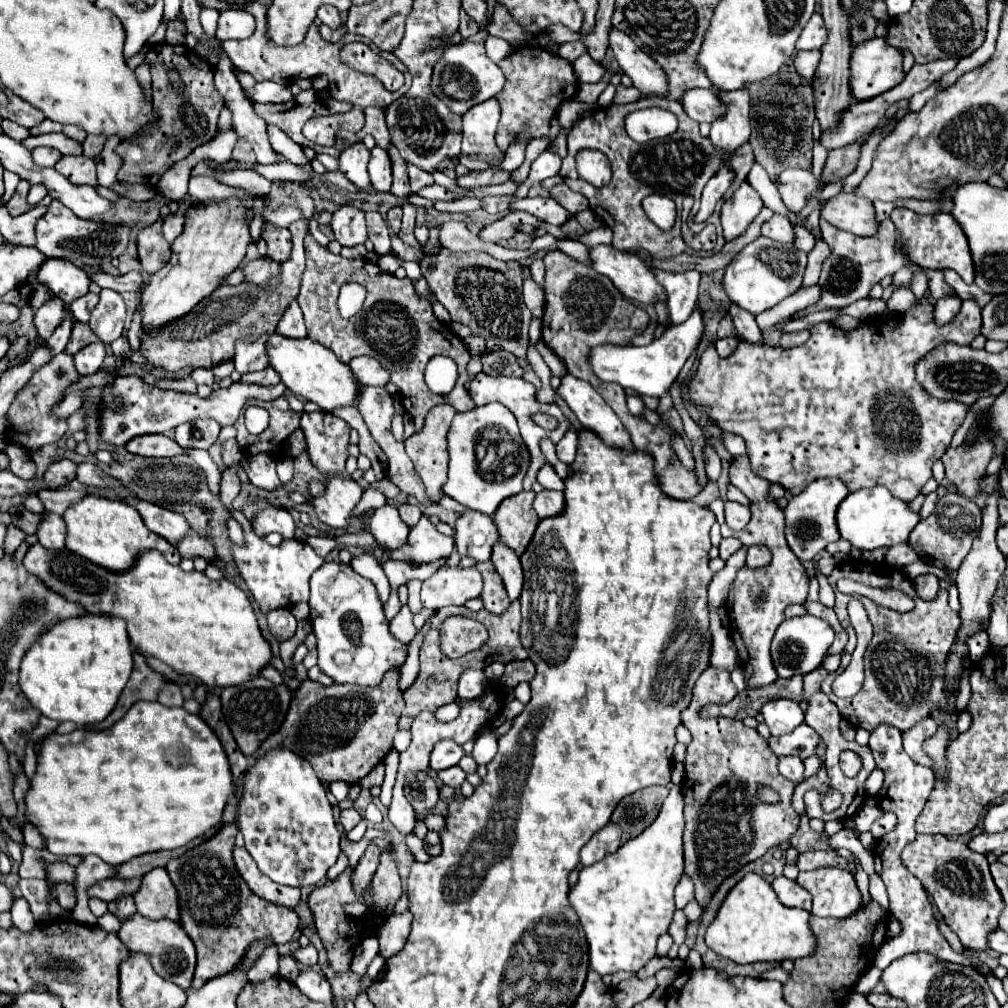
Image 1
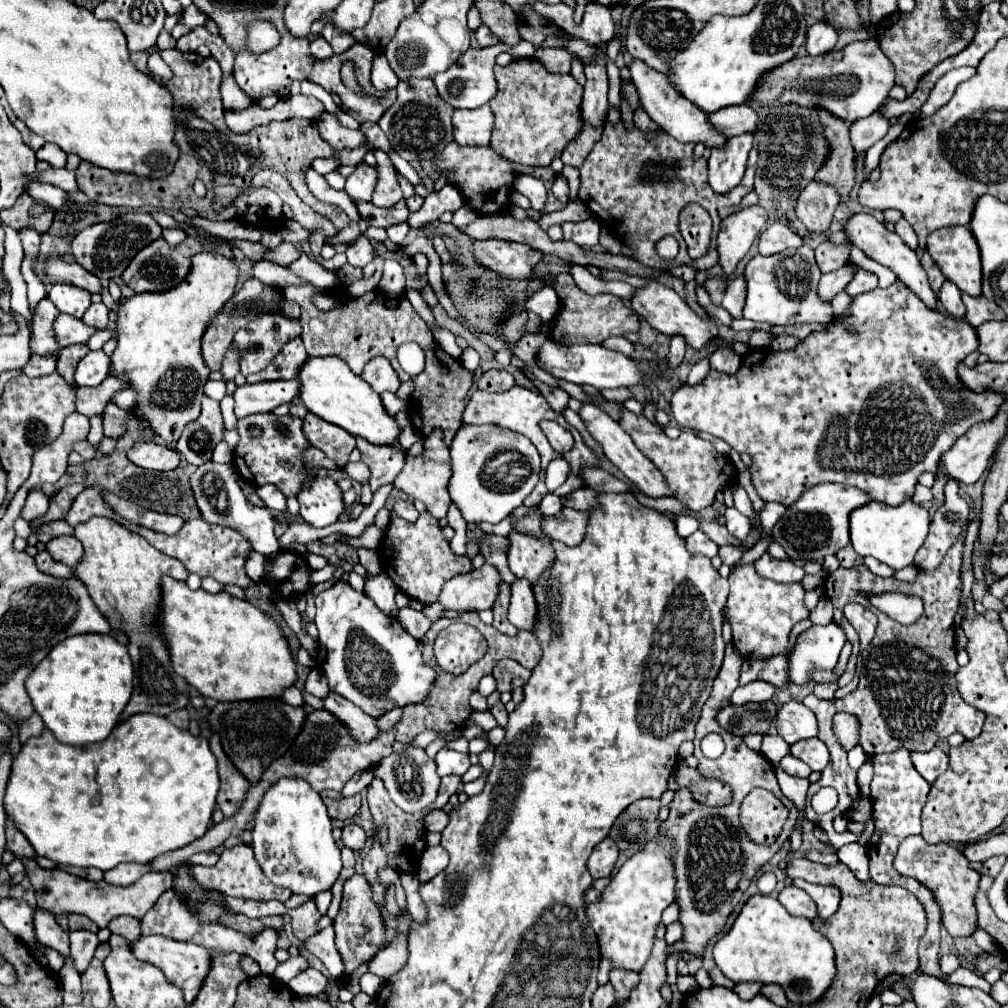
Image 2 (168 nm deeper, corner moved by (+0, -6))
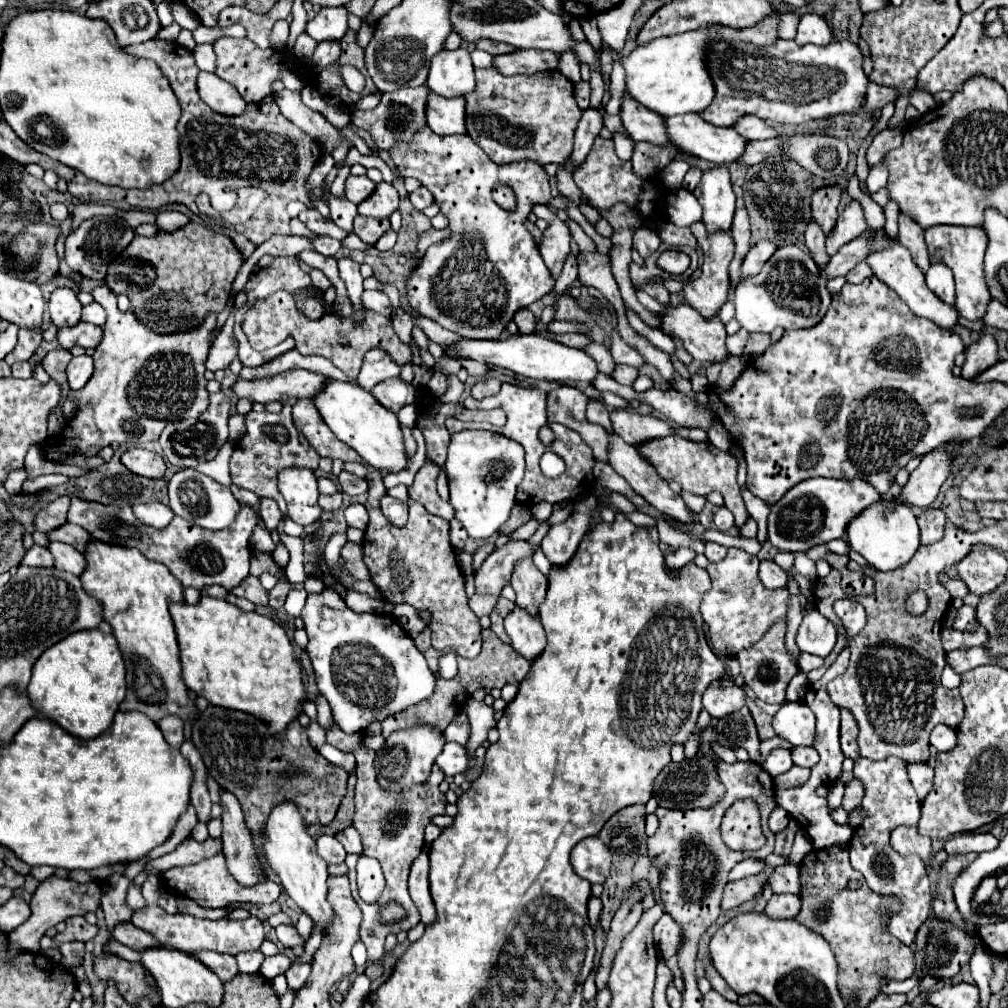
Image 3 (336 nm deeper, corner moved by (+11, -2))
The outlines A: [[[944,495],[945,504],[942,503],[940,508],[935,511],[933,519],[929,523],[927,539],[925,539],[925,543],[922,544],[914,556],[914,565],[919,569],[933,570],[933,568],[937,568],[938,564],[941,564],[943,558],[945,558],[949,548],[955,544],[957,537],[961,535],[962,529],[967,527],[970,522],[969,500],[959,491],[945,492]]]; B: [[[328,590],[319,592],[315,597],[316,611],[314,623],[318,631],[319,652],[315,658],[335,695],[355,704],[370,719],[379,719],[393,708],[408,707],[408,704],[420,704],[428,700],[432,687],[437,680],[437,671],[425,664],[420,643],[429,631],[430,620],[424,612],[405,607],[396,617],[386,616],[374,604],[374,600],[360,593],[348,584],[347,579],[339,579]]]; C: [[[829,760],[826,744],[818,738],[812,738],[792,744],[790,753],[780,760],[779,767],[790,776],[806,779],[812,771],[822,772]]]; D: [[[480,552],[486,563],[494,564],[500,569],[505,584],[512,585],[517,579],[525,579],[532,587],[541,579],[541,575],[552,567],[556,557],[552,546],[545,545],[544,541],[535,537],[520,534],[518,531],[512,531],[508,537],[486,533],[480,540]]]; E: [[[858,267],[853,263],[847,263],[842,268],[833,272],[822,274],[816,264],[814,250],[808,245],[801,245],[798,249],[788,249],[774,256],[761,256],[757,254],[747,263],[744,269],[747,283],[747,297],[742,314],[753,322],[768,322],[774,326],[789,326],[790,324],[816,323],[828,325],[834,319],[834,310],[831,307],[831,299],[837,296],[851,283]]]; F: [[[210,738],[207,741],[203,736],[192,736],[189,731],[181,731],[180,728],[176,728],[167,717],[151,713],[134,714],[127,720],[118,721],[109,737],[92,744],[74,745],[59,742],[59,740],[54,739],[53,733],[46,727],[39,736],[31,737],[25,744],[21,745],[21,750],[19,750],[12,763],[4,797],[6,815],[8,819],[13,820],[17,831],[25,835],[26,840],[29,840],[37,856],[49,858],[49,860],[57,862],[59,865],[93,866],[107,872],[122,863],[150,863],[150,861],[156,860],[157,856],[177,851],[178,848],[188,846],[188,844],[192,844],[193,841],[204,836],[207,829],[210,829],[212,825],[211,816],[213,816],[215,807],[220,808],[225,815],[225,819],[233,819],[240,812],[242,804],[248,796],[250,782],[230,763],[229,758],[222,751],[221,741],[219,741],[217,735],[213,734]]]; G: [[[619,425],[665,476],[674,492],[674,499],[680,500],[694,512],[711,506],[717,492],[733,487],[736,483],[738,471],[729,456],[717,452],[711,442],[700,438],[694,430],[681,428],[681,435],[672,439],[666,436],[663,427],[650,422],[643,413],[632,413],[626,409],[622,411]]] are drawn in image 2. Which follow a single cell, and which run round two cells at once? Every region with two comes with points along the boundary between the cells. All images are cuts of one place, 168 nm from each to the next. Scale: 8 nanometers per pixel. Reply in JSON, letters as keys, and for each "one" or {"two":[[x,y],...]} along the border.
{"A":"one","B":{"two":[[396,616],[396,619],[418,641]]},"C":{"two":[[789,753],[800,759],[812,770]]},"D":{"two":[[508,537],[510,545],[507,552],[507,564],[509,570],[518,578]]},"E":{"two":[[822,274],[817,284],[817,292],[823,299],[830,301]]},"F":{"two":[[208,740],[209,749],[216,760],[219,779],[218,792],[215,797],[216,806]]},"G":"one"}

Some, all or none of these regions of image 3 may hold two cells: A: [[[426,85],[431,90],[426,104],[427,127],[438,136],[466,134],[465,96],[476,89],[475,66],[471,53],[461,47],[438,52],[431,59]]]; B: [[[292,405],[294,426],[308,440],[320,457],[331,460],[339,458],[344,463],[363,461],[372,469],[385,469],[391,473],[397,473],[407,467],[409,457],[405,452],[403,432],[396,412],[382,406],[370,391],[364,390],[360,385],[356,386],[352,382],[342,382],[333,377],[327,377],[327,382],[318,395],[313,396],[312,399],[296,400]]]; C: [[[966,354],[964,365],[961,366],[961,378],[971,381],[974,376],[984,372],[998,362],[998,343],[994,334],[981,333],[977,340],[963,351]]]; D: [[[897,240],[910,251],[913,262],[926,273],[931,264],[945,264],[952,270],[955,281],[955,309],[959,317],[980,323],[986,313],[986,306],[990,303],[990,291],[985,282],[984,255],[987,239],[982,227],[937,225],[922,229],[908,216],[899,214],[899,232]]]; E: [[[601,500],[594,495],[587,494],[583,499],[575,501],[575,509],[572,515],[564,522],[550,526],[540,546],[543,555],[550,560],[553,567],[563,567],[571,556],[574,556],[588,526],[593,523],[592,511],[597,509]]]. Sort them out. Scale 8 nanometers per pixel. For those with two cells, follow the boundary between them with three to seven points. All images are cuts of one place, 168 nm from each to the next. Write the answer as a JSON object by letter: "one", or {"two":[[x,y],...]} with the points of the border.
{"A":{"two":[[430,91],[444,97],[464,97]]},"B":{"two":[[311,399],[329,429],[347,443],[363,460]]},"C":"one","D":{"two":[[925,229],[924,243],[928,252],[928,259],[931,263]]},"E":"one"}

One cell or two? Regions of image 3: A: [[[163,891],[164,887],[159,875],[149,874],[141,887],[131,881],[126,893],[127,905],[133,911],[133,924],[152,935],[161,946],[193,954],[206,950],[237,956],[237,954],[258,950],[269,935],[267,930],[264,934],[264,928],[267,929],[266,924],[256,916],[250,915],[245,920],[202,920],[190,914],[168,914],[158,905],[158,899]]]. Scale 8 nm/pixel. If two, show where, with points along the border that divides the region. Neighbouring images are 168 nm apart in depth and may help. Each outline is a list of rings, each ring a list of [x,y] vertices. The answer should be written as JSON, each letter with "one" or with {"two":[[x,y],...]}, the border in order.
{"A":{"two":[[141,887],[141,894],[145,903],[133,911]]}}

